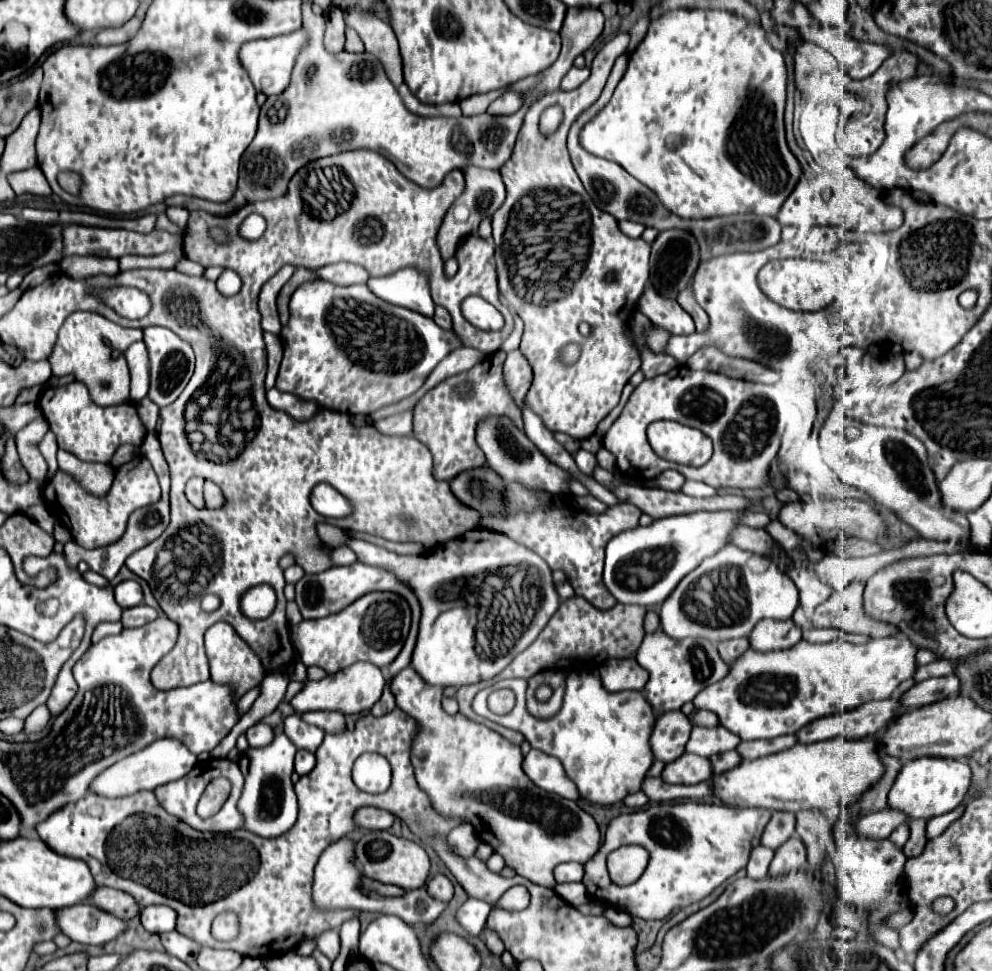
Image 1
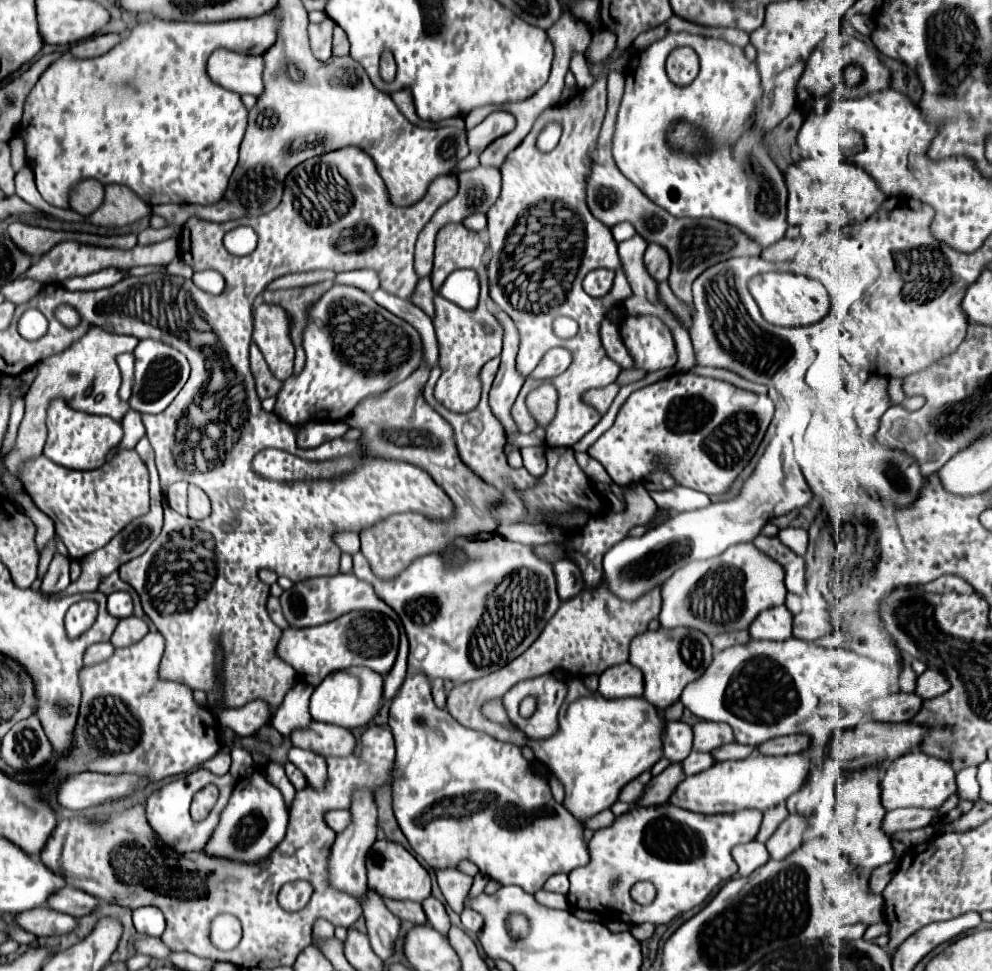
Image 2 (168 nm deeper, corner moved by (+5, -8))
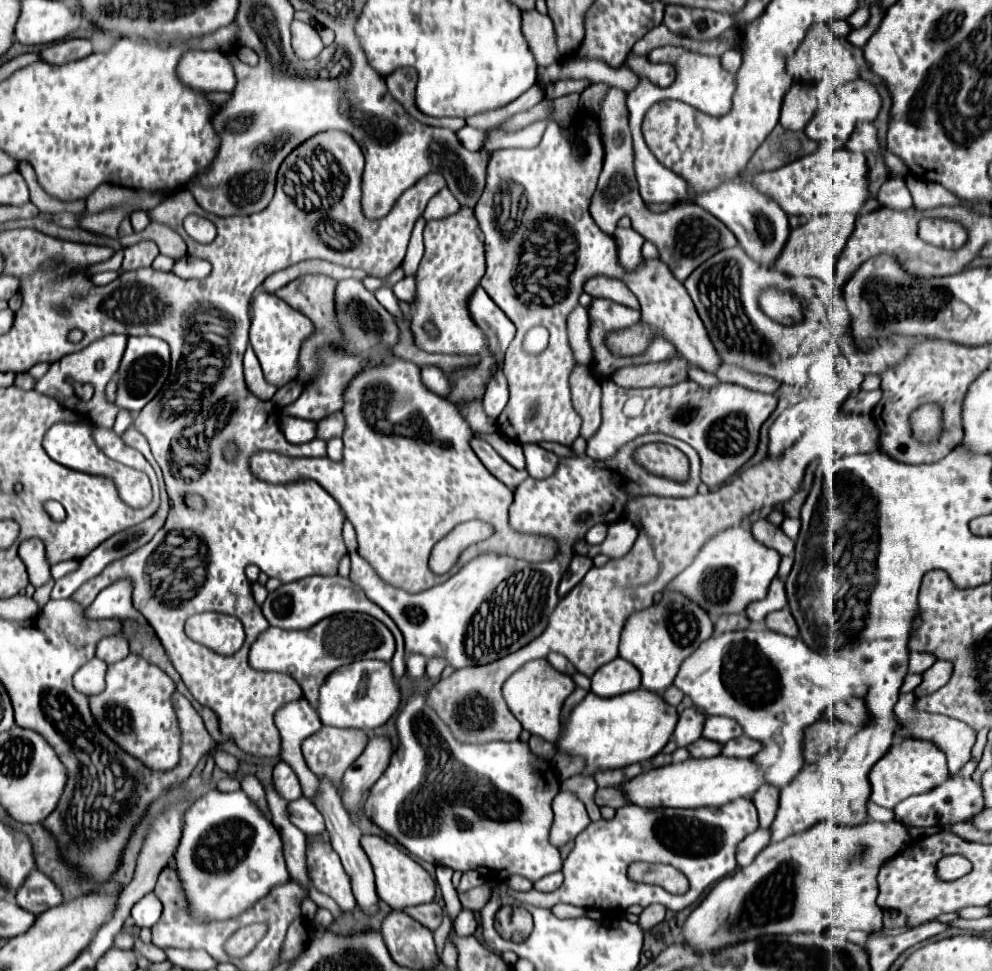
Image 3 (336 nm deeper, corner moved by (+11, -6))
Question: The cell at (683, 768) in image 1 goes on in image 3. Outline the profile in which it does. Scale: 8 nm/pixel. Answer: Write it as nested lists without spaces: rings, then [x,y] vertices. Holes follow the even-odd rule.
[[[598,788],[594,800],[598,806],[612,806],[612,808],[620,808],[620,806],[630,804],[626,798],[626,792],[620,788]]]

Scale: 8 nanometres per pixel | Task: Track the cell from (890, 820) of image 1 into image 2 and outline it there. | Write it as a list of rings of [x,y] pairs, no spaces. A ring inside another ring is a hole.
[[[898,808],[890,810],[884,816],[884,832],[886,834],[896,834],[902,830],[914,830],[914,828],[924,828],[936,818],[938,810],[926,810],[926,808]]]

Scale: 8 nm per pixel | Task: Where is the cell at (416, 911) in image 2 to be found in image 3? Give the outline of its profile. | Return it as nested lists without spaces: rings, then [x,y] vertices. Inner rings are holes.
[[[436,902],[410,906],[410,908],[404,908],[404,912],[410,914],[416,922],[420,922],[422,926],[426,926],[430,930],[436,930],[442,924],[442,916],[444,916],[444,910]]]

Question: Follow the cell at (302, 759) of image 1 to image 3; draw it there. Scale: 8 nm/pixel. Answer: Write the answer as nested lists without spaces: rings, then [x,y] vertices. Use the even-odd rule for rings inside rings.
[[[280,760],[280,762],[274,766],[272,780],[274,780],[274,784],[276,784],[276,790],[278,790],[286,800],[296,800],[296,798],[302,796],[302,788],[300,788],[300,782],[298,782],[298,776],[296,776],[296,772],[294,772],[284,760]]]

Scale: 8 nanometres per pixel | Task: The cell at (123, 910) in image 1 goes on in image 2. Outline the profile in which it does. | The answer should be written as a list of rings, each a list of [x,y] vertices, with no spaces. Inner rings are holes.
[[[66,886],[66,888],[60,888],[56,890],[50,898],[48,898],[48,908],[52,910],[58,910],[58,912],[64,912],[64,914],[70,914],[74,918],[78,916],[86,916],[90,914],[98,904],[100,900],[78,890],[78,888],[72,888],[72,886]]]

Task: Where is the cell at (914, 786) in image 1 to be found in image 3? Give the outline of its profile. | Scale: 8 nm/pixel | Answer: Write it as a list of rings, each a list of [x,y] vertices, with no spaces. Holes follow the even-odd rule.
[[[906,738],[898,744],[892,744],[888,754],[884,754],[884,758],[880,758],[880,762],[872,766],[870,800],[878,806],[894,808],[898,802],[914,794],[924,794],[928,790],[934,790],[936,786],[940,786],[940,782],[946,782],[946,780],[948,780],[948,768],[946,768],[944,752],[938,750],[932,742],[924,742],[918,738]]]

